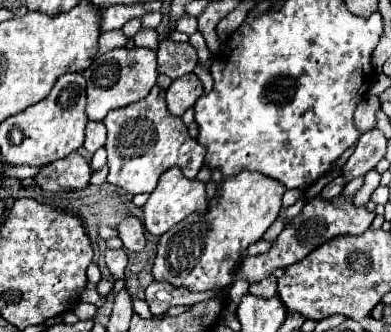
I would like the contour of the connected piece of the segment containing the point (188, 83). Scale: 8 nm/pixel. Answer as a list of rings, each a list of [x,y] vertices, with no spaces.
[[[194,72],[184,74],[182,78],[176,78],[170,88],[166,90],[168,110],[174,116],[182,116],[188,108],[194,106],[194,102],[202,96],[202,82]]]

